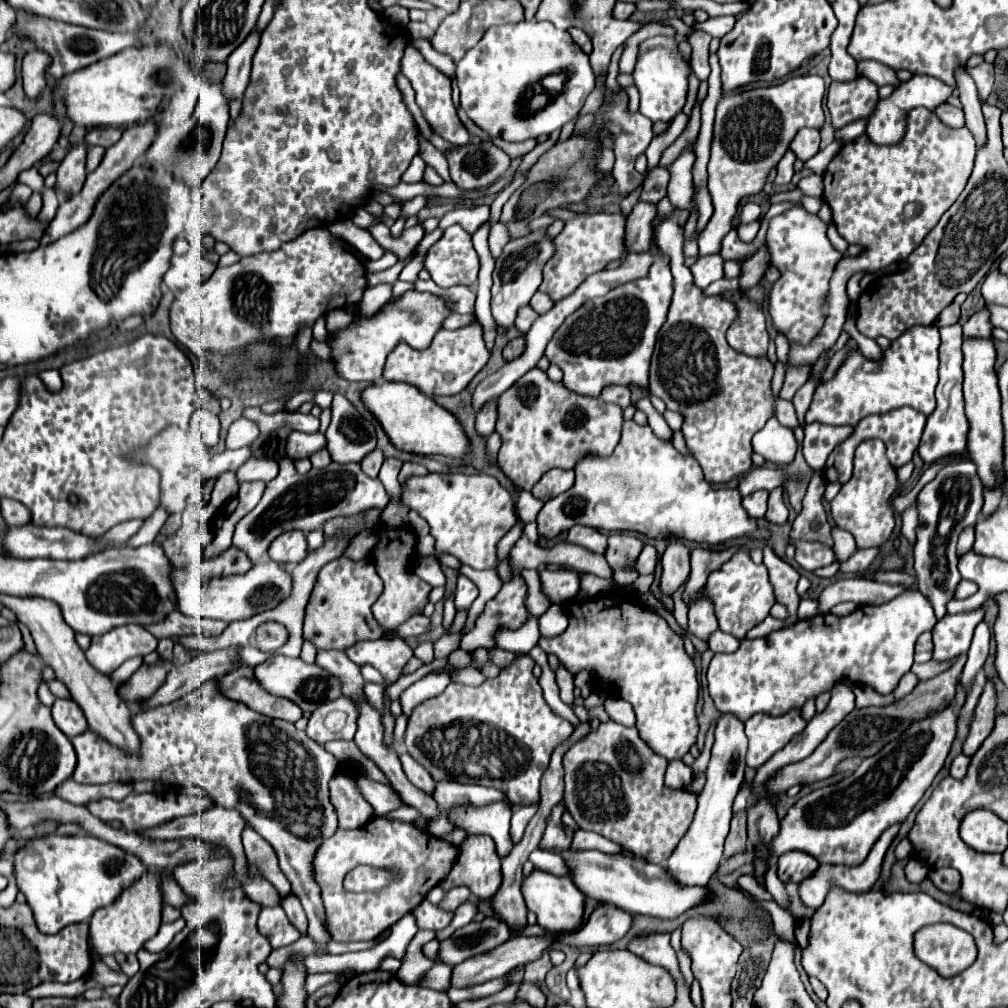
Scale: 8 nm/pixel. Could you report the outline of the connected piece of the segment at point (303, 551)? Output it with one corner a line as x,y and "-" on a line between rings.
284,532
284,536
278,536
272,540
268,554
278,564
298,564
308,554
308,544
304,532

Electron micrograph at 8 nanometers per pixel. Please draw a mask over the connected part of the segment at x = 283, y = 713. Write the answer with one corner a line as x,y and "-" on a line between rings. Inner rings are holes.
242,666
226,676
222,676
216,684
224,696
230,700
236,700
240,704
246,704
254,712
260,712
262,716
280,718
286,722
296,722
300,718
300,708
286,698
268,694
252,676
252,668

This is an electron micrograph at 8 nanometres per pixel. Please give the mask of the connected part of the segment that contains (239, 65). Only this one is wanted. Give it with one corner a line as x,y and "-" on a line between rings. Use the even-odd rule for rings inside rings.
252,30
248,34
248,38
228,56
228,60
226,60
228,70
224,76
224,94
226,94
228,102
234,98
242,100
244,88
248,86
248,80
250,80
252,56
258,48
258,42
260,42
260,32

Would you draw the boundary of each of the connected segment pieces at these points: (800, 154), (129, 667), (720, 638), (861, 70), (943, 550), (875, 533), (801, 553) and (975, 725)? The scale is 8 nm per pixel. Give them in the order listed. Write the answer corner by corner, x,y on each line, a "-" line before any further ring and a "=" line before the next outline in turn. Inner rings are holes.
804,128
796,134
796,138
790,144
790,150
796,154
798,160
806,162
818,152
820,146
820,132
816,128
=
132,658
132,660
126,660
110,678
112,678
112,682
126,682
140,666
142,666
142,662
144,662
144,658
=
720,630
712,632
712,636
708,638
708,648
712,648
714,652
734,652
738,646
740,646
740,640
=
860,60
858,62
858,74
872,80
876,86
884,86
884,84
890,84
894,88
900,86
896,72
884,64
876,62
876,60
=
968,460
964,462
956,462
956,464
946,464
942,470
938,470
938,474
934,476
934,480
930,480
918,494
918,526
916,526
916,548
914,548
914,570
918,576
918,584
920,584
920,592
924,596
928,596
936,620
940,620
946,614
946,604
950,600
954,600
956,594
956,586
960,582
960,572
956,568
956,542
958,542
958,534
966,528
976,524
978,514
982,510
982,502
984,502
984,486
976,474
976,466
=
876,438
864,440
856,448
852,480
848,480
848,484
844,484
838,496
830,502
830,512
836,526
848,530
854,536
858,550
880,546
890,538
894,530
894,512
890,506
890,498
898,488
900,480
896,476
896,468
888,464
884,444
=
788,538
788,544
796,548
796,560
804,570
816,570
836,562
834,550
830,546
824,546
822,542
806,542
806,540
=
988,682
984,686
984,692
978,700
976,710
974,710
970,732
968,732
968,736
964,740
964,746
962,746
962,754
972,756
982,746
982,742
988,738
988,734
994,728
994,720
996,720
994,708
996,708
996,692
994,692
992,682

